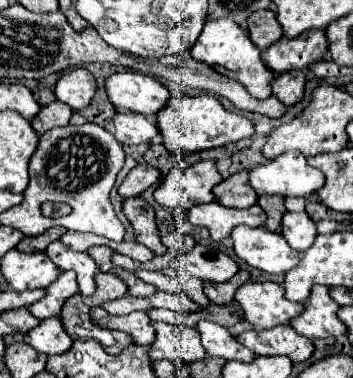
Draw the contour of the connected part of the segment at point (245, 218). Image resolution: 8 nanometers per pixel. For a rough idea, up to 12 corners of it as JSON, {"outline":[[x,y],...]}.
{"outline":[[219,202],[175,210],[179,222],[207,228],[221,242],[239,224],[263,226],[259,204],[239,210]]}

